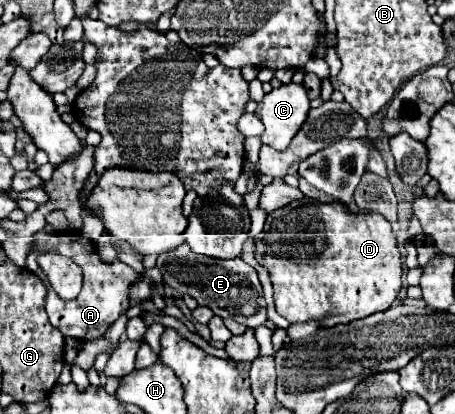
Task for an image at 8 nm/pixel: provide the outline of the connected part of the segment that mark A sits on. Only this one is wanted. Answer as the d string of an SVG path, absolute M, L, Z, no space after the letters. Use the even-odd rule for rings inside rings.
M86 250L82 252L82 258L74 258L76 264L84 270L84 286L82 292L74 300L62 300L51 287L47 276L41 271L35 252L30 252L28 256L28 270L36 274L47 287L46 312L50 322L64 334L72 336L78 340L94 340L106 334L106 330L112 326L112 322L130 306L128 304L128 288L132 282L136 282L142 274L134 272L130 266L124 262L112 262L106 264L100 260L96 250Z

